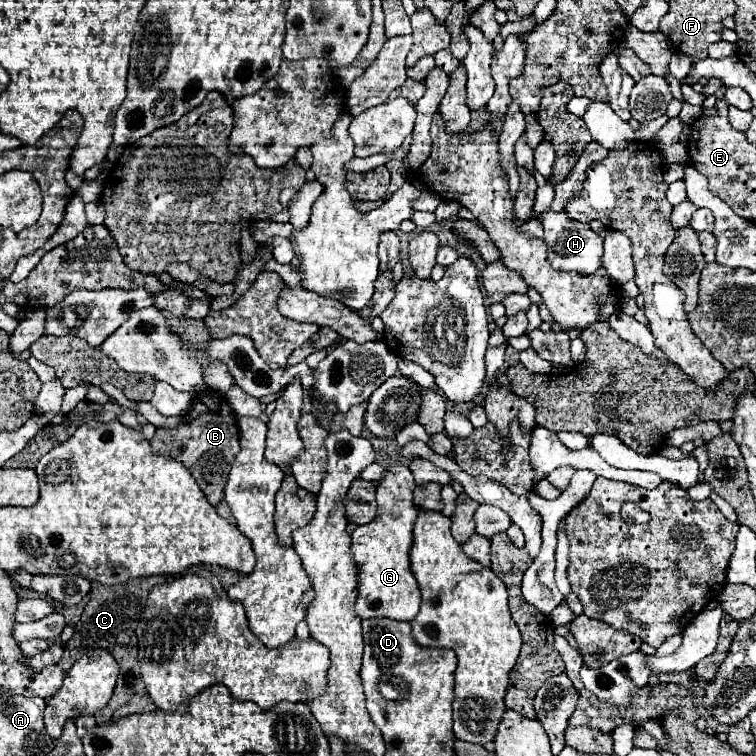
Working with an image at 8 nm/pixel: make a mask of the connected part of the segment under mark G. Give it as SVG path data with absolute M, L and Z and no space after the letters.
M394 463L386 469L386 475L380 479L376 485L376 501L378 501L378 511L376 517L368 525L360 525L352 533L352 553L358 563L358 601L356 601L356 613L362 619L370 617L388 617L396 621L412 621L418 613L420 607L420 589L418 583L410 571L410 543L412 543L412 527L418 515L418 509L412 501L416 481L410 473L410 469L404 463Z

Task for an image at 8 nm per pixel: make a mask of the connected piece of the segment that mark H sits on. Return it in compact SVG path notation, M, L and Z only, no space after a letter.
M546 211L538 215L542 229L544 229L544 241L548 243L548 261L552 263L554 269L558 271L576 271L590 275L596 269L600 269L600 259L602 259L602 237L596 235L586 223L568 219L566 211Z

